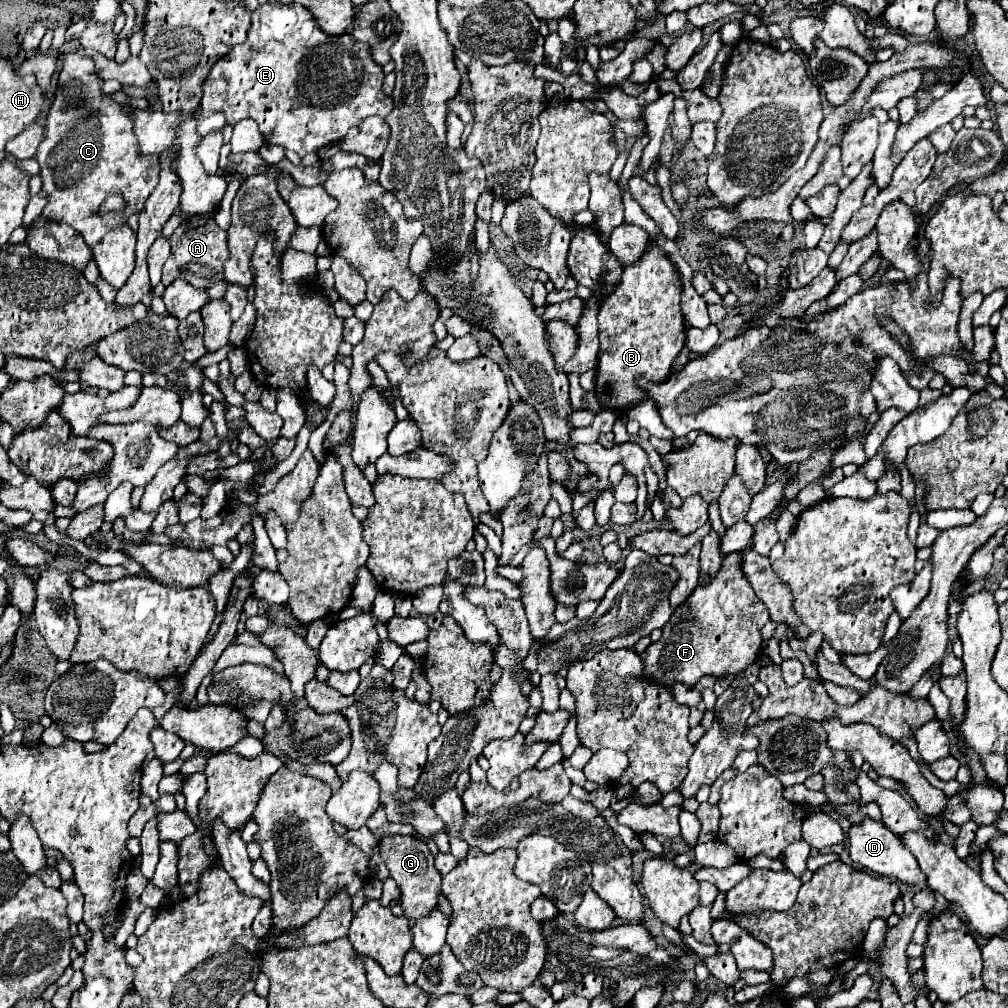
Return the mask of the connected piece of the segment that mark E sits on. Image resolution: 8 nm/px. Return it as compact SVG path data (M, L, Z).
M267 2L253 12L247 40L213 64L203 84L199 110L203 116L221 112L225 114L227 124L253 118L269 144L279 144L297 152L299 156L305 156L309 152L317 152L323 146L341 142L349 128L359 126L369 116L385 118L393 110L393 100L381 90L383 78L383 70L373 60L369 44L357 42L353 34L325 34L313 14L301 4L285 6L281 2Z

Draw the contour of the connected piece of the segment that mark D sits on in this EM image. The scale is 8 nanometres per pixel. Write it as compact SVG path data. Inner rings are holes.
M865 818L861 824L853 824L851 830L847 832L847 836L849 836L849 854L851 854L851 860L855 864L859 864L861 868L871 870L871 872L881 874L881 876L887 876L887 878L893 878L893 880L897 880L901 884L907 884L915 892L927 888L925 874L917 868L915 856L903 846L901 838L893 836L881 822Z

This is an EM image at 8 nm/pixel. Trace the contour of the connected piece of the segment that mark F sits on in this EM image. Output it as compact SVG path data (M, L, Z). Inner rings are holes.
M739 552L727 554L713 584L695 588L693 596L677 608L663 628L663 636L643 652L643 678L673 690L677 682L693 688L705 674L717 678L751 666L763 646L761 628L769 622L765 604L755 596L739 570Z

